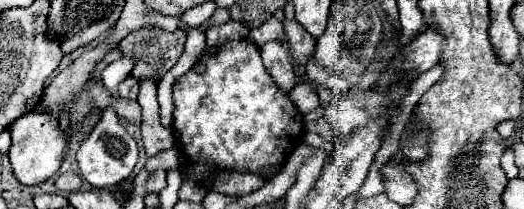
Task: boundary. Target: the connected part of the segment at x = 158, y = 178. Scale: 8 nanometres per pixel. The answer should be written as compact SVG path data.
M153 171L147 187L149 187L149 193L159 193L165 187L165 171Z

